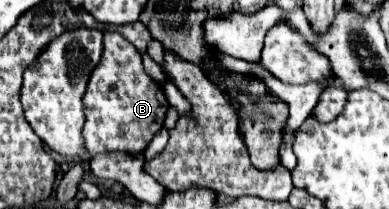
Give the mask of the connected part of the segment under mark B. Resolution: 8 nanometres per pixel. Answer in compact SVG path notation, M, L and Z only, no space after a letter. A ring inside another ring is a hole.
M104 32L104 56L100 58L100 64L92 70L92 76L88 78L88 88L84 92L84 148L90 154L90 158L98 154L130 154L138 156L146 150L146 146L152 142L152 138L162 130L164 118L170 104L160 88L158 82L154 82L142 68L142 56L140 52L118 32Z

